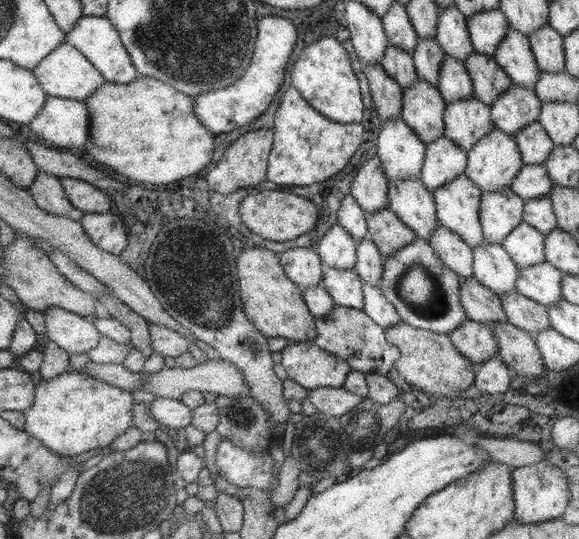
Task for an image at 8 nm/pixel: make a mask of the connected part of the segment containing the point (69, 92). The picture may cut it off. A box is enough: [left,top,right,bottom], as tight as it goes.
[32,41,106,101]

